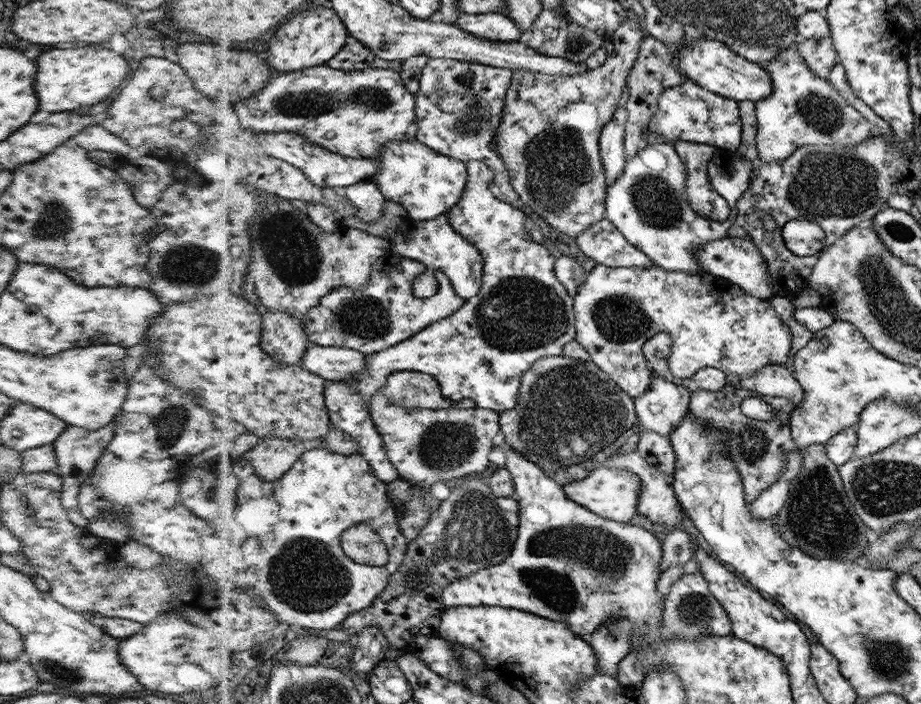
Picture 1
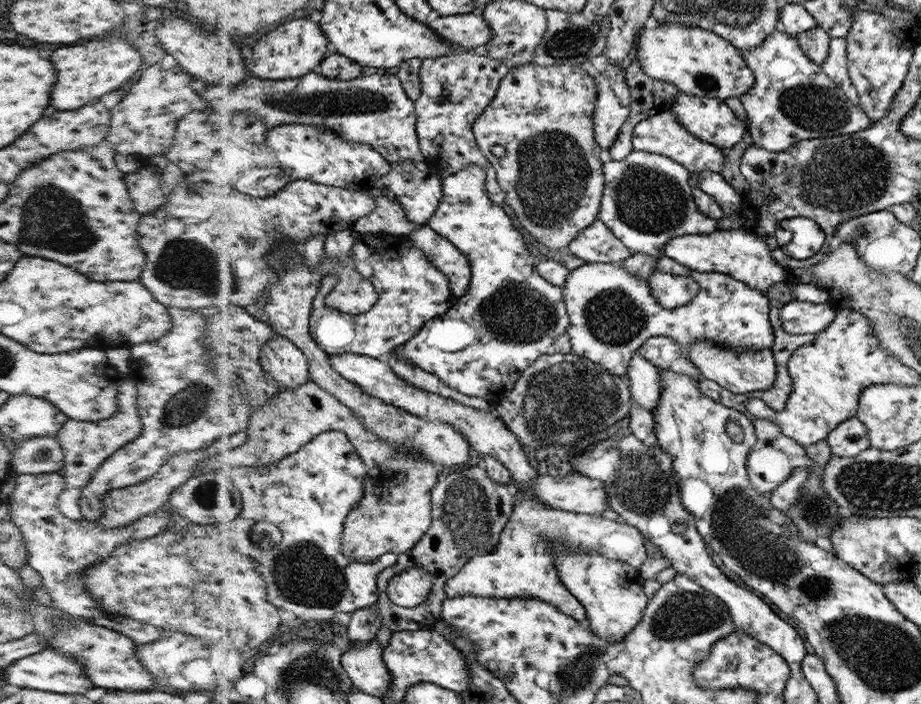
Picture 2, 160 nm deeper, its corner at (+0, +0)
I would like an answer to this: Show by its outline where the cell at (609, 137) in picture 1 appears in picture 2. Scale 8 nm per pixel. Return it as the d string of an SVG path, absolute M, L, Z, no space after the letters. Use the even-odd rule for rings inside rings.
M603 54L588 59L579 67L590 73L596 81L595 139L598 141L600 148L603 148L607 154L607 150L616 140L618 132L620 132L622 125L630 114L631 96L625 79L625 73L620 66L615 65Z

